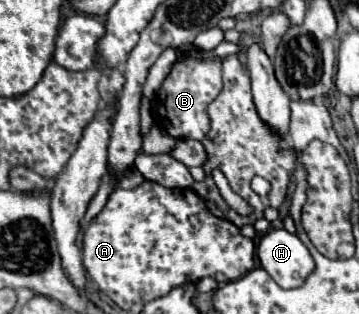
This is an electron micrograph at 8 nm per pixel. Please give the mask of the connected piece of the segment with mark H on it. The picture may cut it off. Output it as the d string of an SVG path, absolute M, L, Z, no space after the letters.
M271 229L261 235L257 243L257 257L261 267L283 289L303 285L307 275L315 269L309 249L297 235L285 229Z

